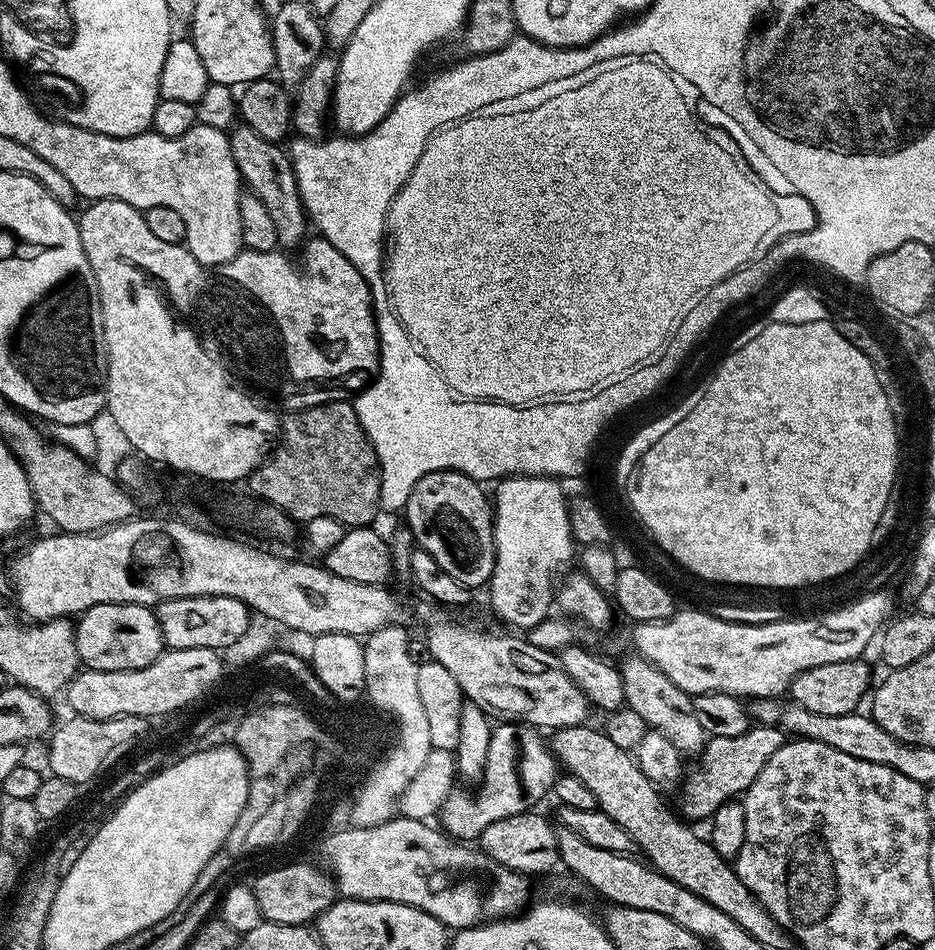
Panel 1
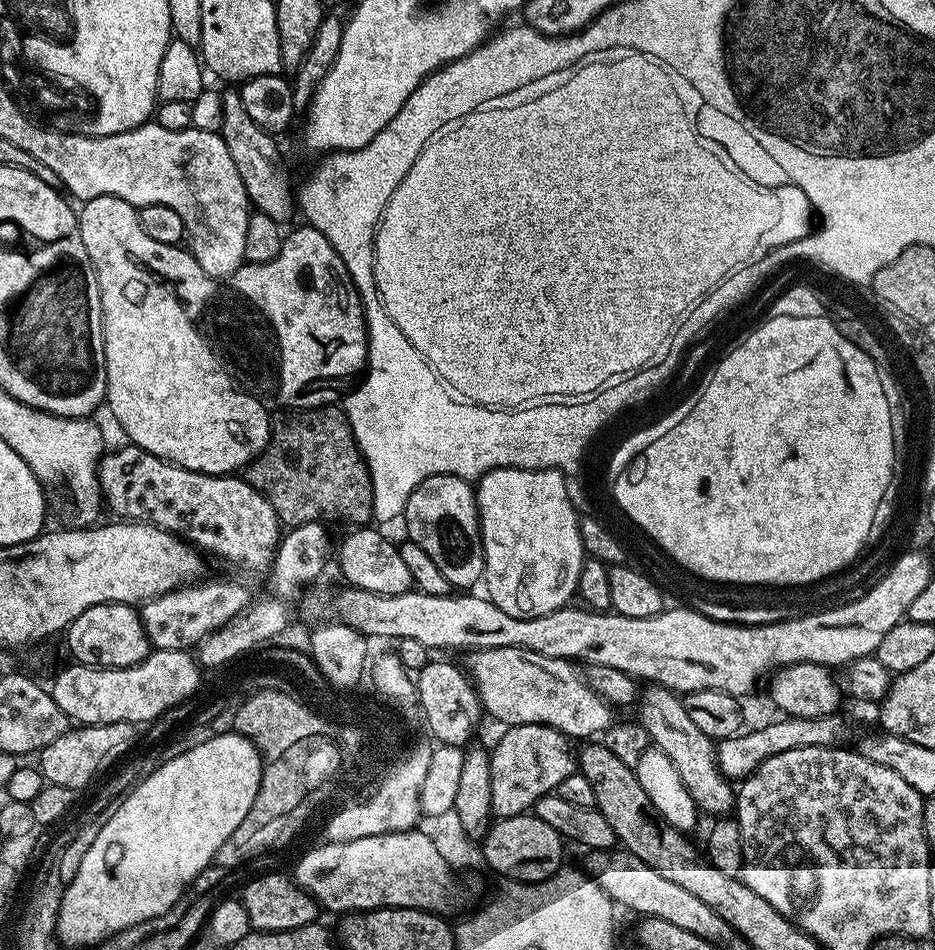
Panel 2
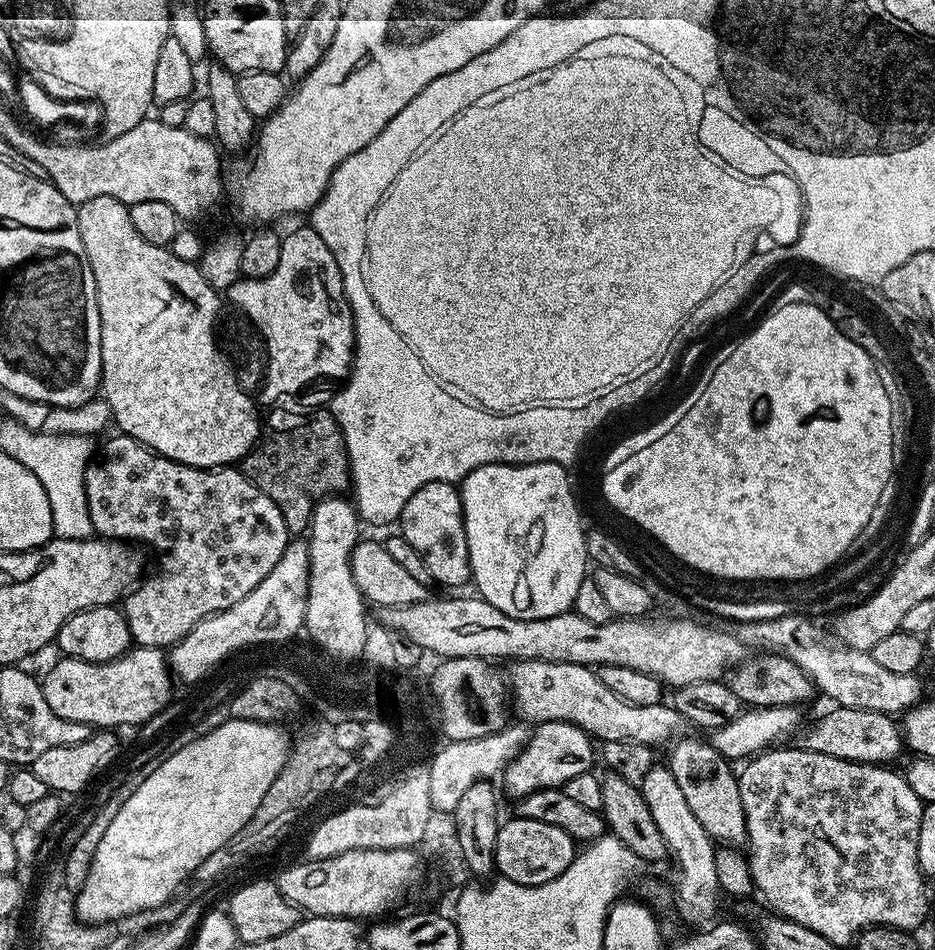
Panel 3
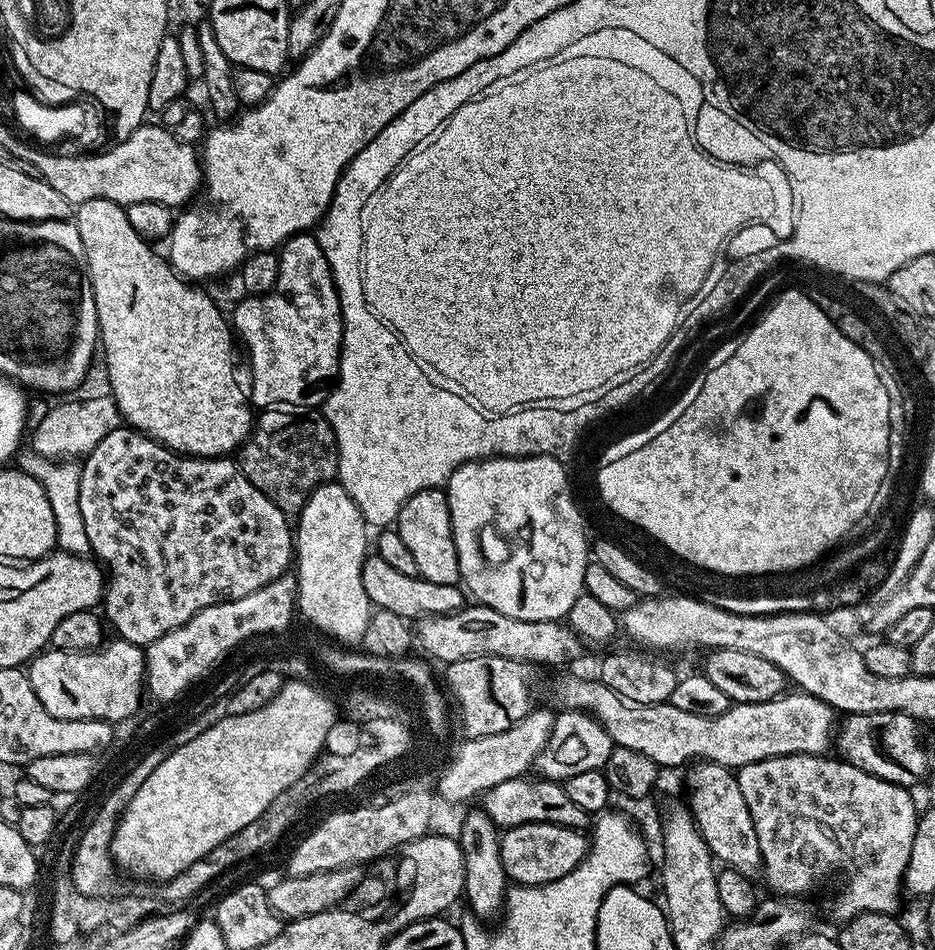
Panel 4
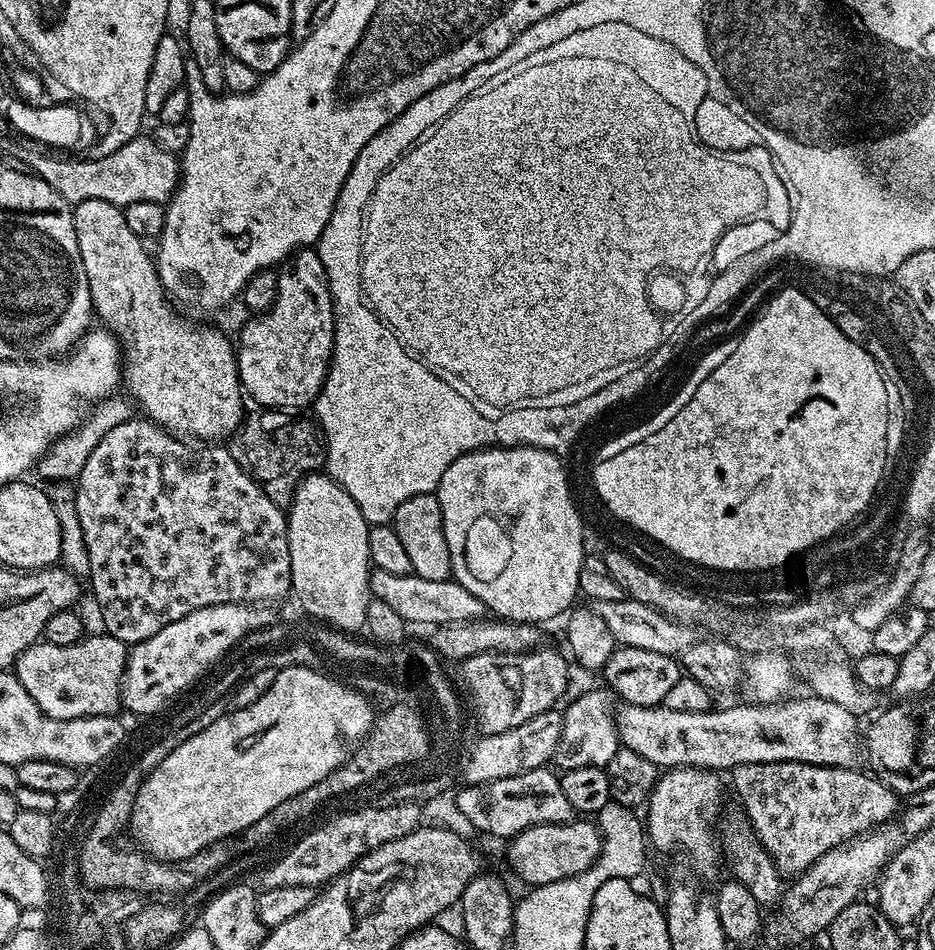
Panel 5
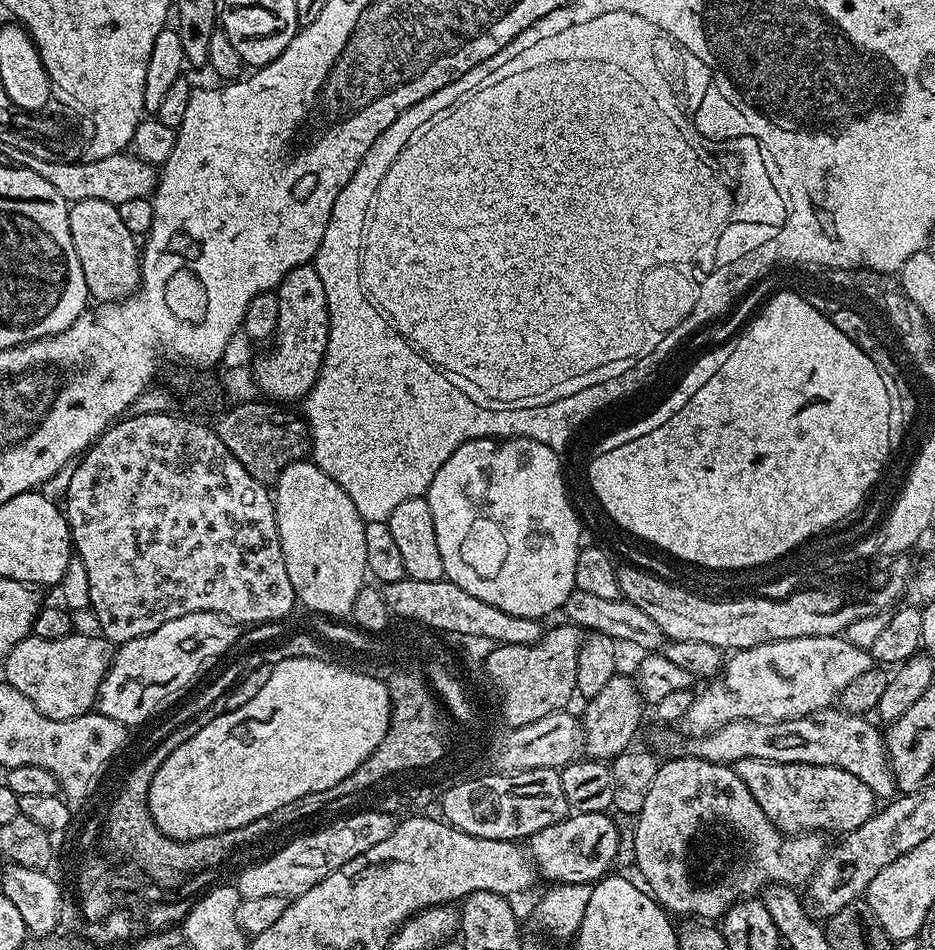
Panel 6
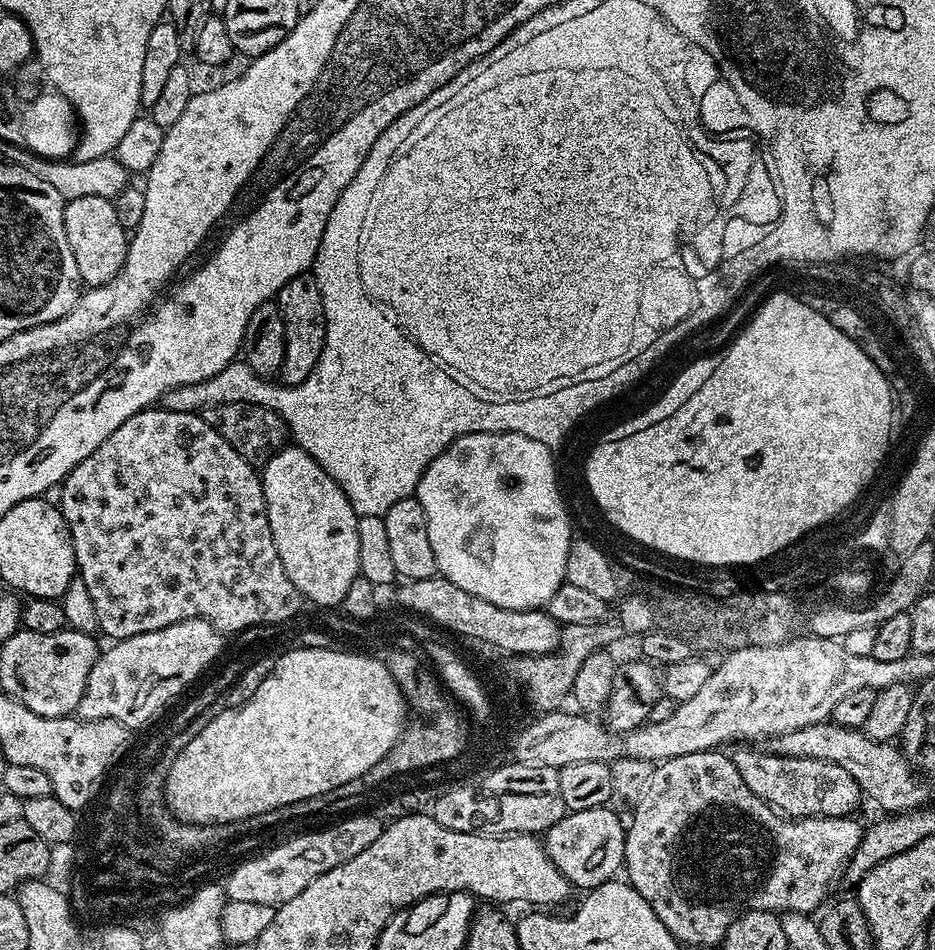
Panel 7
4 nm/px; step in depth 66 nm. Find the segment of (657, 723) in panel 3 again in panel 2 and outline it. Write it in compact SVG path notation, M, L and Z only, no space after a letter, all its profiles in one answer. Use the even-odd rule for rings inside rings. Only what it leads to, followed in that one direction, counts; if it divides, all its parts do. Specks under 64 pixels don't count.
M481 648L467 653L467 671L472 677L472 683L476 686L476 693L480 695L480 702L485 713L488 712L496 720L501 720L501 725L511 726L513 724L549 724L554 730L558 730L563 736L575 738L575 736L588 736L584 738L596 738L605 732L614 722L614 709L600 697L596 691L589 686L587 679L583 675L576 673L577 665L571 660L559 660L558 658L546 658L546 654L534 654L534 650L525 648Z

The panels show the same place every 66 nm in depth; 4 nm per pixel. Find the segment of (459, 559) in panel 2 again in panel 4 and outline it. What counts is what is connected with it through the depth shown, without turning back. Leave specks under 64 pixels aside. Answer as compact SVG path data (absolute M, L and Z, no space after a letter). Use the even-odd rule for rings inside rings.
M443 487L427 488L402 506L394 521L394 531L406 542L414 563L418 565L418 576L435 584L461 583L458 566L458 550L454 546L454 534L450 526L450 506L448 493Z

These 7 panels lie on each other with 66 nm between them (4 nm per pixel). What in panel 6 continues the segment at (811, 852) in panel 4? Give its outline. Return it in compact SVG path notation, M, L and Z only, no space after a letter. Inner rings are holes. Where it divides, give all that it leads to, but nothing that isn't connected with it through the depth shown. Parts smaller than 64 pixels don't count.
M742 758L734 767L754 802L758 802L758 806L762 808L762 814L766 814L766 818L770 818L770 822L774 822L774 826L784 834L804 834L809 830L819 830L824 834L847 834L862 826L862 822L866 822L878 810L878 798L872 793L870 786L866 786L862 778L854 778L854 774L838 770L834 766L783 764L762 758Z

